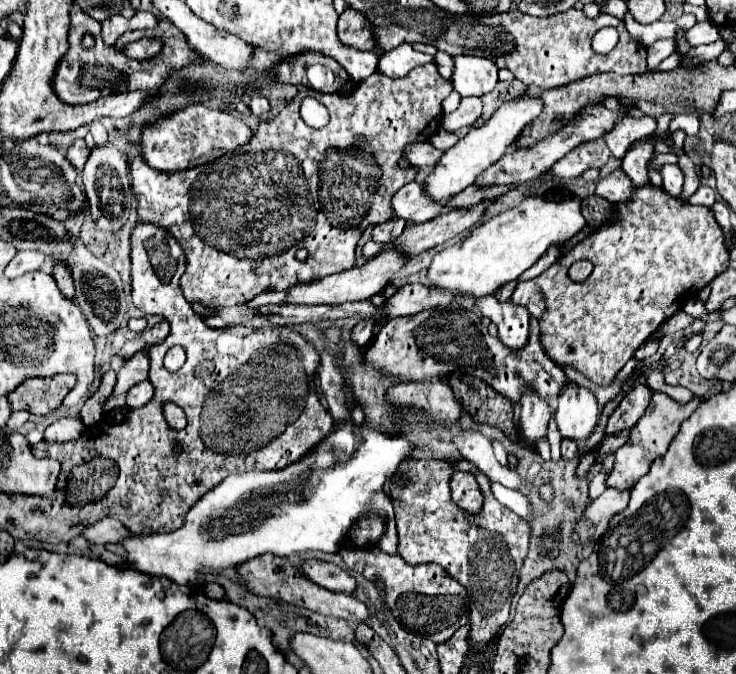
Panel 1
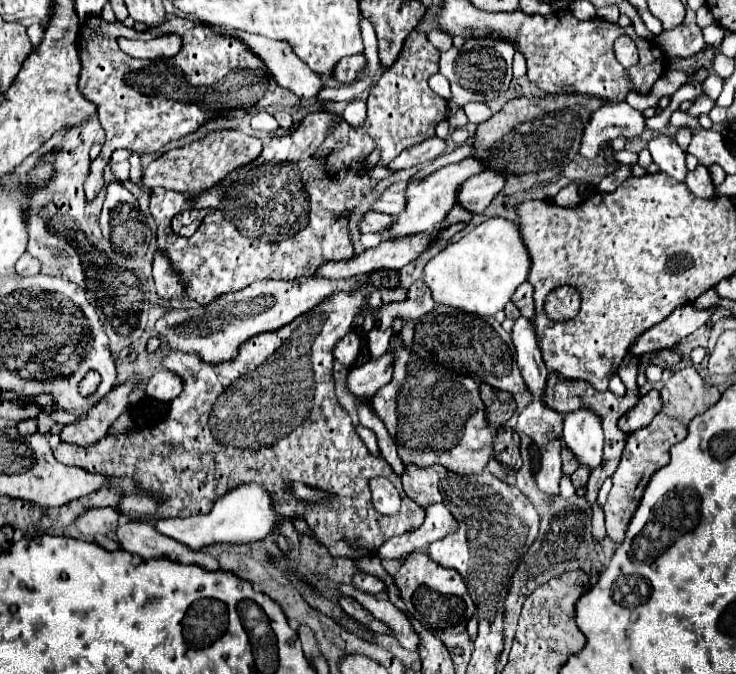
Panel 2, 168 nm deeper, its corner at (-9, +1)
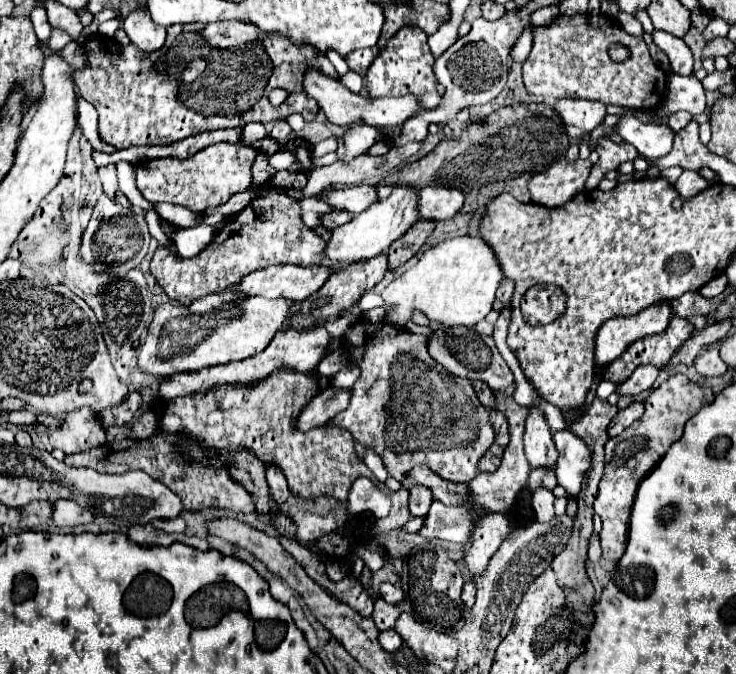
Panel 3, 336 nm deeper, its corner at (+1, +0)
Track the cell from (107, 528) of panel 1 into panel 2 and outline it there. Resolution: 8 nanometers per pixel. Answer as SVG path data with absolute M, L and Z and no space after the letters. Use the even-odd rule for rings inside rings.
M90 507L78 515L74 523L88 537L94 537L96 533L106 535L118 527L118 513L110 507Z

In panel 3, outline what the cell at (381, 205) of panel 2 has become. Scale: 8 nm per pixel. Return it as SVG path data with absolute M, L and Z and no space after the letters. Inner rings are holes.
M352 186L344 190L330 190L328 196L320 196L334 208L348 210L352 214L360 214L368 210L374 202L378 202L378 192L376 186Z

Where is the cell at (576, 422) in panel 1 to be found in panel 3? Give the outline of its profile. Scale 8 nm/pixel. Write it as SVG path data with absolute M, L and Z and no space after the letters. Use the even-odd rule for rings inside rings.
M572 430L554 432L554 442L558 448L558 460L554 468L558 484L564 486L570 496L578 496L580 484L592 462L592 452L584 444L584 440L580 440L580 436L576 436Z

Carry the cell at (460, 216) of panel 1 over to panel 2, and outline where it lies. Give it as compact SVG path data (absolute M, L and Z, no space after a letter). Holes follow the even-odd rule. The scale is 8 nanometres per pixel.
M412 31L406 37L404 49L400 57L396 59L396 63L384 69L380 81L370 91L368 117L366 117L364 127L354 129L346 121L338 121L340 125L334 129L332 135L328 135L328 121L338 119L338 117L332 115L330 111L314 111L314 113L308 113L302 119L302 123L288 135L274 137L264 147L258 159L248 163L248 167L234 171L230 179L222 181L218 187L214 187L214 191L206 191L202 199L186 199L186 195L178 195L178 191L166 191L160 187L154 189L150 195L150 213L158 225L158 249L168 255L172 263L172 271L184 283L186 297L202 305L202 303L210 303L210 299L216 299L218 295L226 291L240 291L242 287L248 287L250 283L258 279L290 281L302 275L306 277L314 275L314 277L324 277L324 279L350 279L350 277L358 277L358 275L364 275L376 269L402 269L404 265L420 257L420 253L430 247L432 239L438 239L438 241L450 239L452 235L462 231L466 223L458 223L454 227L448 227L446 231L432 231L432 233L426 231L426 235L410 235L410 239L392 239L392 241L380 243L378 247L366 249L360 255L354 255L352 241L348 235L348 211L356 207L362 201L362 197L368 195L376 187L376 181L364 175L364 169L368 167L364 165L364 157L370 155L370 151L378 149L382 155L380 165L386 167L404 149L416 143L422 143L422 139L432 137L436 125L448 117L448 101L436 95L428 87L430 75L438 73L438 59L440 59L440 51L428 41L426 33ZM184 209L206 209L208 211L208 215L202 219L202 225L192 237L180 237L170 227L172 217ZM334 215L344 215L344 217L336 221Z

